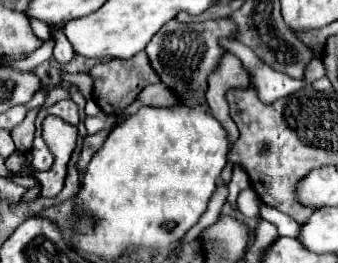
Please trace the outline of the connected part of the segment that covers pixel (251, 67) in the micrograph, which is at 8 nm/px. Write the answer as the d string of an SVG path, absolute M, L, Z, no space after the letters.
M222 38L220 44L228 46L228 52L232 52L240 58L244 70L250 74L250 80L252 80L252 84L258 92L258 100L262 104L272 104L274 100L282 98L282 96L290 96L296 90L304 88L302 80L292 80L286 74L280 74L280 72L268 68L266 64L262 64L260 58L248 46L242 46L242 42Z

